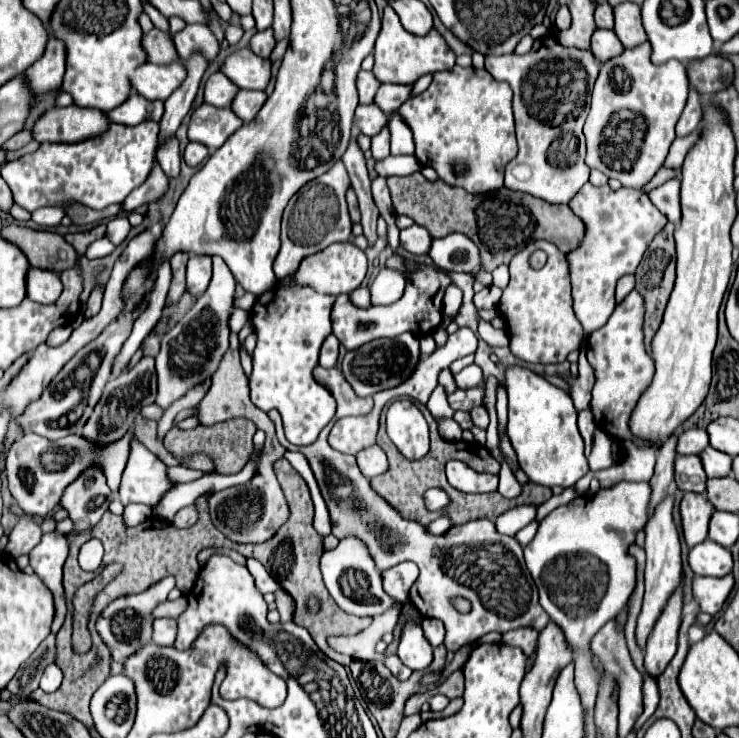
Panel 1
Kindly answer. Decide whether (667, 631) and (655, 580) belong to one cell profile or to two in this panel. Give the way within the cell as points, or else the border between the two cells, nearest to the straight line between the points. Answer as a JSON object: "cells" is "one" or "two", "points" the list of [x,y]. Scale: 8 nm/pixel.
{"cells":"two","points":[[644,649],[646,648],[647,638],[653,626],[657,623],[657,618],[661,615],[669,596],[677,589],[677,586],[683,579]]}

